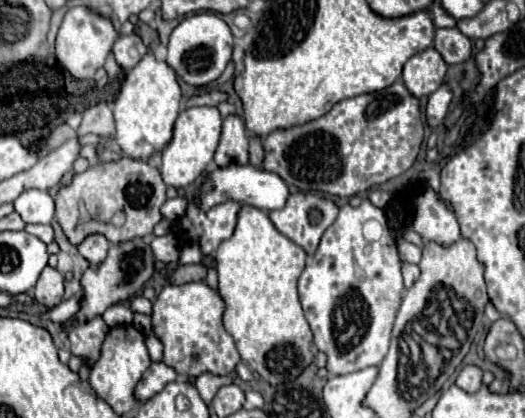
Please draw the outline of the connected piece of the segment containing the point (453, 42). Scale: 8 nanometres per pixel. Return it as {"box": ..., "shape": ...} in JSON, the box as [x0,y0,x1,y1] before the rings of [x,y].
{"box":[434,27,472,65],"shape":[[[438,27],[434,35],[434,49],[442,55],[442,59],[448,65],[452,65],[452,63],[462,63],[470,57],[472,43],[466,35],[458,31],[458,27],[452,27],[452,29]]]}

